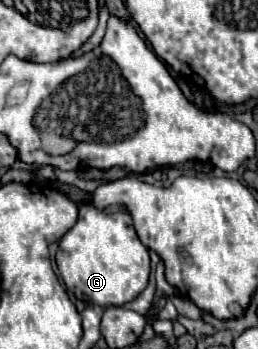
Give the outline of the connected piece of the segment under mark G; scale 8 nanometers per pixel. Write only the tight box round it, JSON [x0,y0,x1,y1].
[56,204,150,306]

